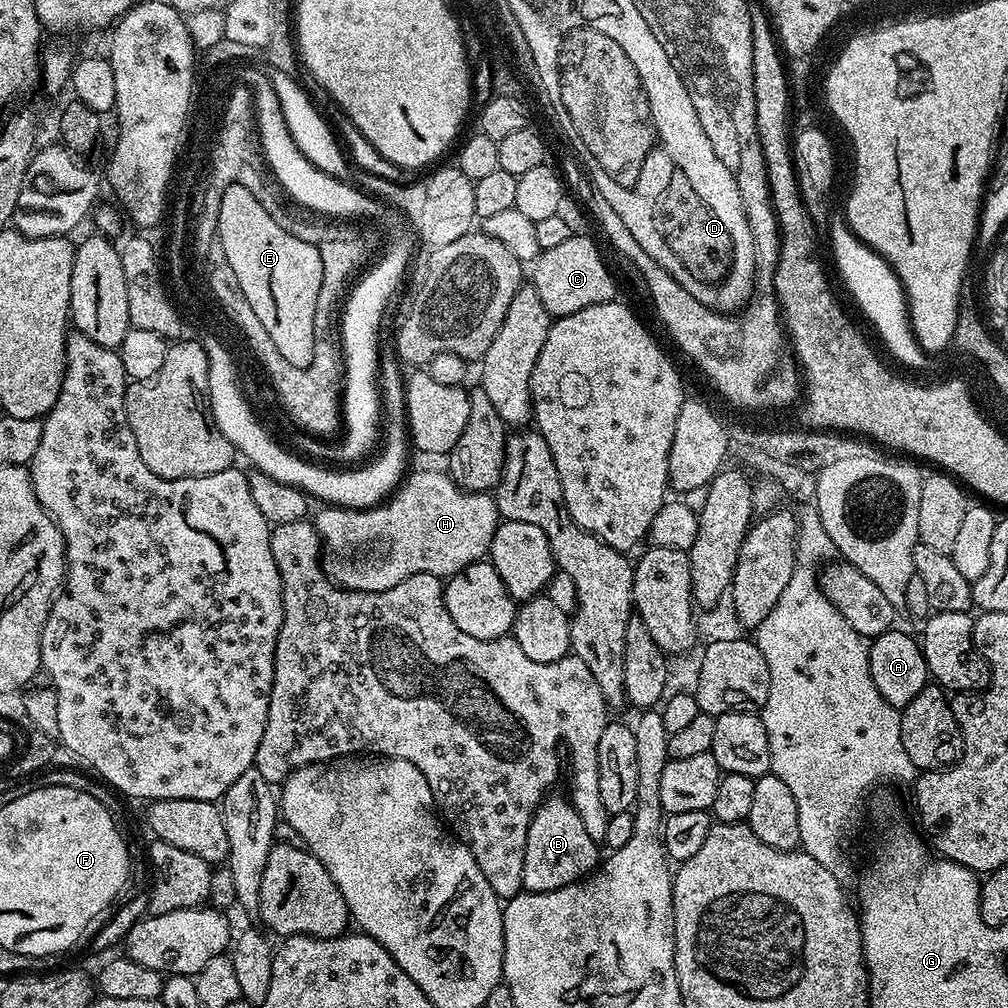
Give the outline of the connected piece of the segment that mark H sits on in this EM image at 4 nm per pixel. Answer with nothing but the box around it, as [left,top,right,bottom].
[314,470,502,592]

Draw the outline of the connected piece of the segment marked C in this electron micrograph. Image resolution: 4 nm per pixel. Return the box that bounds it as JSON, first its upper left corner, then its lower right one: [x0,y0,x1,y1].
[530,234,617,318]

